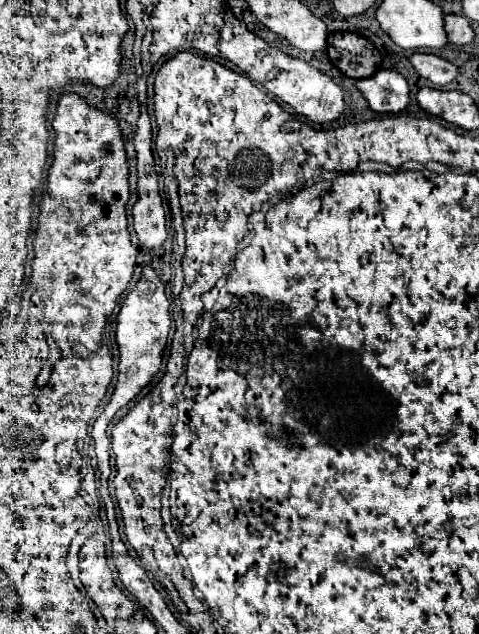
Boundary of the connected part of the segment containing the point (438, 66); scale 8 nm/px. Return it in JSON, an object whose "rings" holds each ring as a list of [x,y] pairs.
{"rings":[[[414,53],[410,57],[412,67],[434,85],[448,85],[458,77],[458,67],[454,67],[450,61],[434,55],[434,53]]]}

